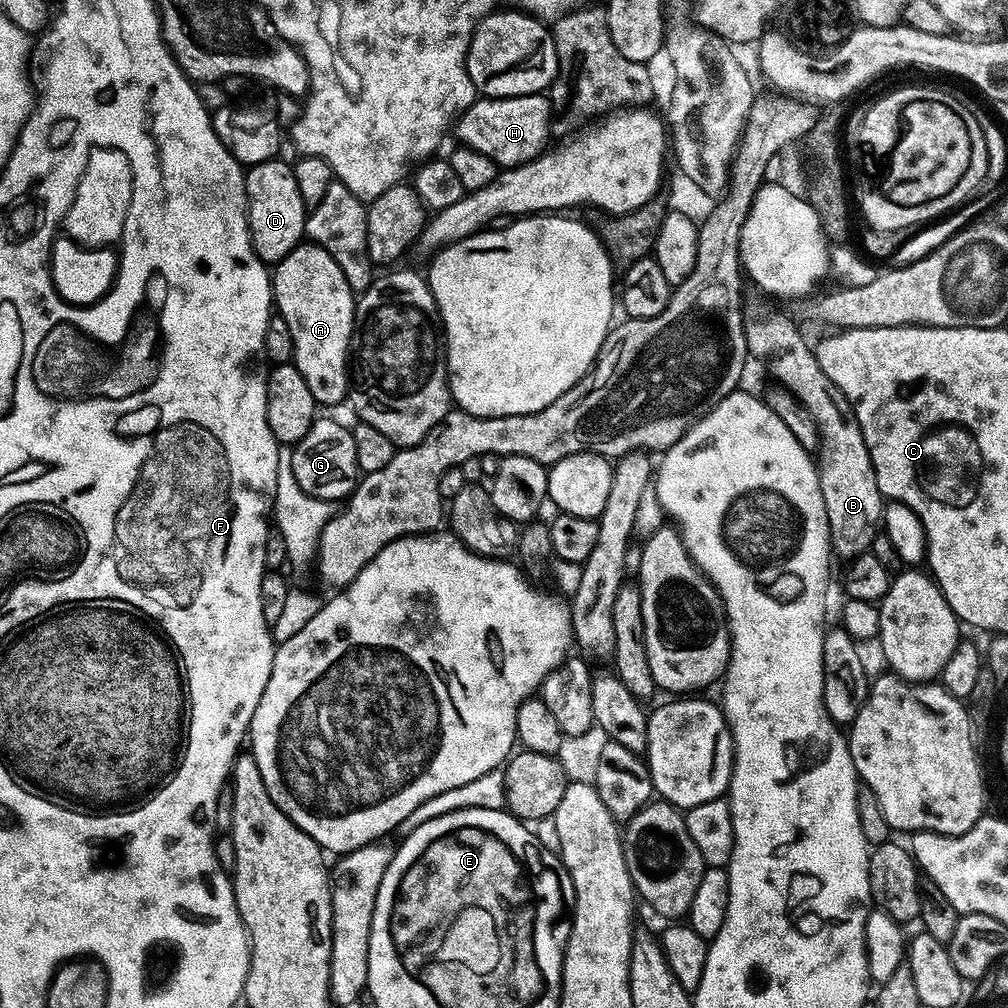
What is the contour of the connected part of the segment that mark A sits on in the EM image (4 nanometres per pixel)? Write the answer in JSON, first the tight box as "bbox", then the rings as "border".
{"bbox":[270,242,357,406],"border":[[[301,242],[271,269],[270,275],[275,311],[290,326],[290,338],[294,338],[292,359],[306,378],[310,394],[320,406],[345,403],[350,396],[350,349],[357,302],[346,274],[322,246]]]}

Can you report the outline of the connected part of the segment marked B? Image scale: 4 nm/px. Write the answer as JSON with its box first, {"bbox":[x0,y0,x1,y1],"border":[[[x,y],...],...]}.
{"bbox":[744,316,884,560],"border":[[[772,316],[769,320],[749,319],[744,325],[746,346],[753,357],[761,356],[768,360],[773,376],[781,380],[783,389],[795,396],[797,403],[810,412],[817,424],[820,434],[820,489],[826,505],[832,548],[837,557],[849,560],[871,547],[883,521],[884,499],[878,490],[870,450],[866,450],[866,438],[862,438],[852,404],[846,394],[842,394],[842,390],[838,390],[838,386],[826,378],[822,366],[818,366],[813,345],[804,341],[799,328],[801,325],[792,320],[784,316]]]}

